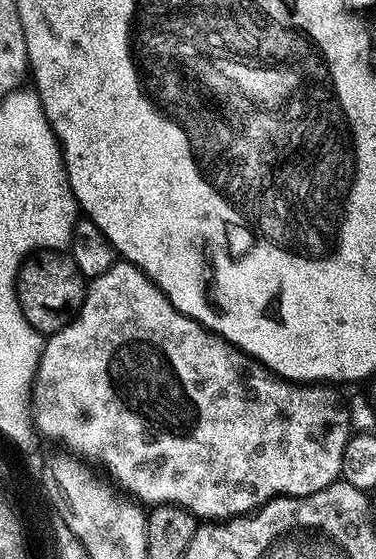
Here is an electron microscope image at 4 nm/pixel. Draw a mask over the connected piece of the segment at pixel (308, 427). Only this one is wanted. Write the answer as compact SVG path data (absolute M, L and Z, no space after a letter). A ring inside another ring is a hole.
M118 260L112 268L108 268L108 272L104 272L104 276L93 279L87 285L86 299L82 301L74 319L45 339L42 358L38 361L38 371L34 373L34 384L30 392L30 416L34 429L43 439L63 442L72 453L79 454L82 457L79 459L87 463L99 462L131 494L131 499L142 504L147 502L146 506L150 508L183 506L199 520L229 520L241 518L274 498L308 496L339 481L346 443L350 441L352 431L346 402L334 390L337 389L326 384L299 384L271 374L243 350L236 349L231 342L225 342L196 320L184 316L144 271L130 262Z

